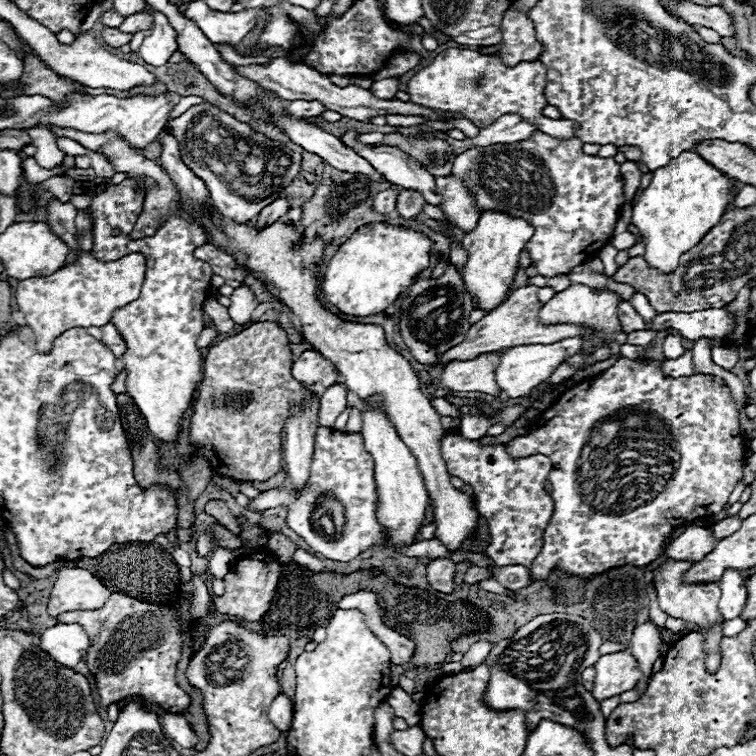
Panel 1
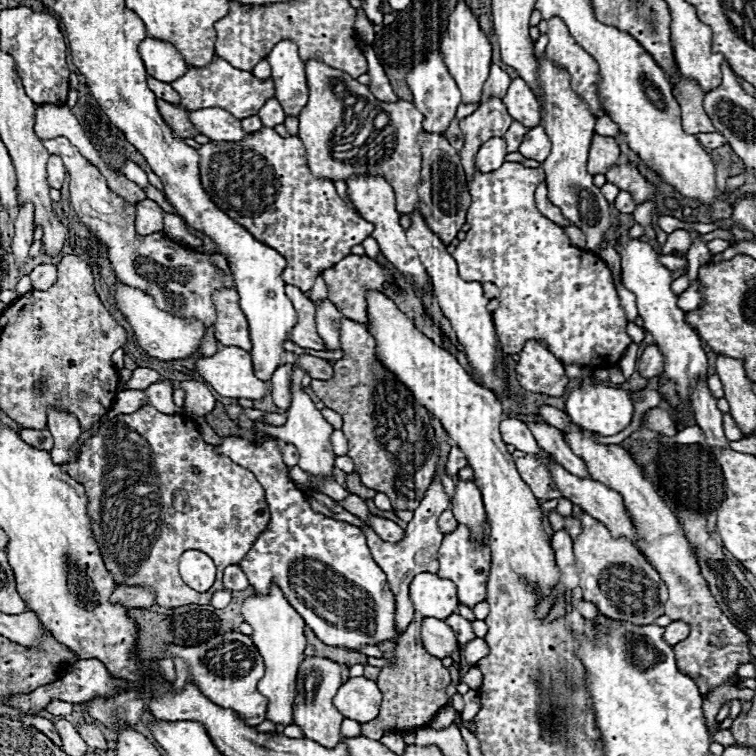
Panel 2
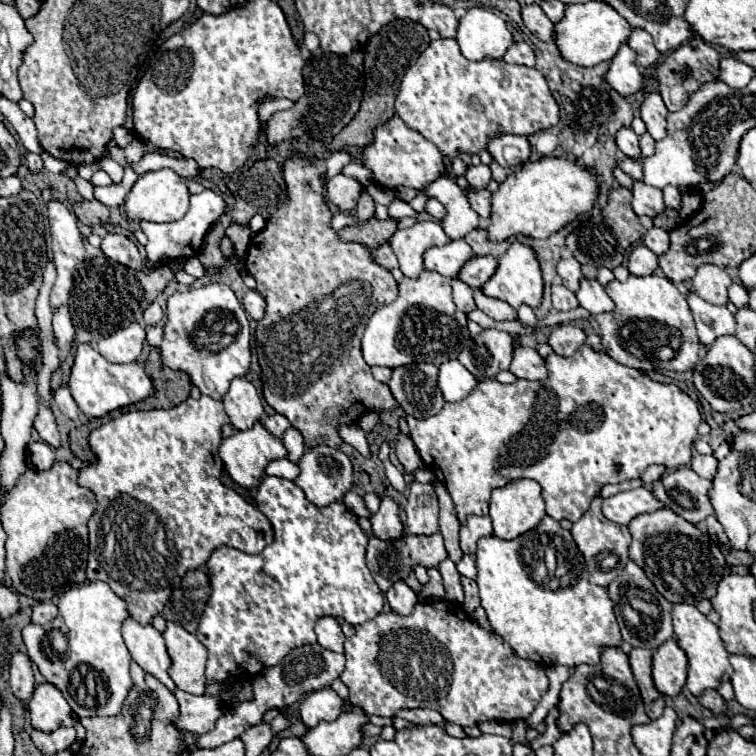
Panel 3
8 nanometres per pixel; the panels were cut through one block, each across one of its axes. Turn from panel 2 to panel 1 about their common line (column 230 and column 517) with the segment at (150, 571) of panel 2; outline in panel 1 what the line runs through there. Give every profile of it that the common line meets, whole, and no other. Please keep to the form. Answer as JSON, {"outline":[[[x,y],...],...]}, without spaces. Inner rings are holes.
{"outline":[[[446,434],[442,440],[442,456],[448,464],[448,472],[452,476],[462,478],[466,484],[474,488],[474,504],[480,516],[488,520],[490,526],[490,546],[486,548],[486,554],[498,564],[498,566],[508,566],[508,564],[522,564],[528,568],[532,560],[536,558],[536,538],[542,538],[542,532],[546,524],[552,518],[554,504],[552,498],[546,494],[544,484],[546,478],[552,470],[552,462],[548,456],[528,456],[524,460],[512,460],[504,446],[482,446],[478,440],[464,440],[460,434]]]}

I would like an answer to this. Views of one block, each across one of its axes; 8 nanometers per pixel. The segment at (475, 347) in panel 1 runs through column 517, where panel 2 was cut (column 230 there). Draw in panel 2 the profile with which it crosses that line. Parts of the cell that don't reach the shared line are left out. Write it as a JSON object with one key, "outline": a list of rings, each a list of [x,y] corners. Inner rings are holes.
{"outline":[[[222,288],[212,294],[212,300],[218,310],[216,320],[216,340],[222,346],[238,346],[250,350],[250,336],[248,336],[248,322],[244,312],[238,304],[238,294],[234,288]]]}

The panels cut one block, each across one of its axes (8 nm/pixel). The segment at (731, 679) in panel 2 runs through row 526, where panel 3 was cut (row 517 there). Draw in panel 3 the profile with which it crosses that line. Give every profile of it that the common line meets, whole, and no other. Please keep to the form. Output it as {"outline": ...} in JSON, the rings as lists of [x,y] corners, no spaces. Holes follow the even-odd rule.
{"outline":[[[662,508],[652,514],[640,514],[628,524],[628,528],[632,534],[632,544],[628,550],[630,560],[646,572],[650,582],[668,602],[698,604],[700,600],[710,600],[714,596],[718,580],[722,580],[724,568],[728,568],[728,564],[718,544],[712,542],[710,550],[710,538],[706,532],[670,508]]]}

